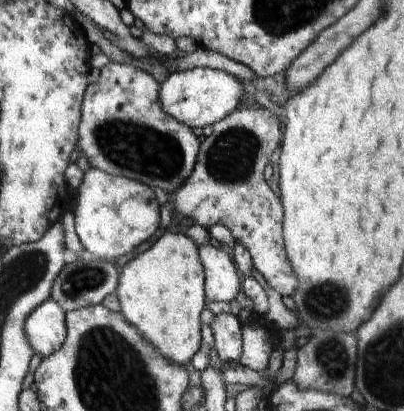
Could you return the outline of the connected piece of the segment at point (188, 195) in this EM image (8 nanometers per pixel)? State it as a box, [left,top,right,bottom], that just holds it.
[169,107,299,297]

